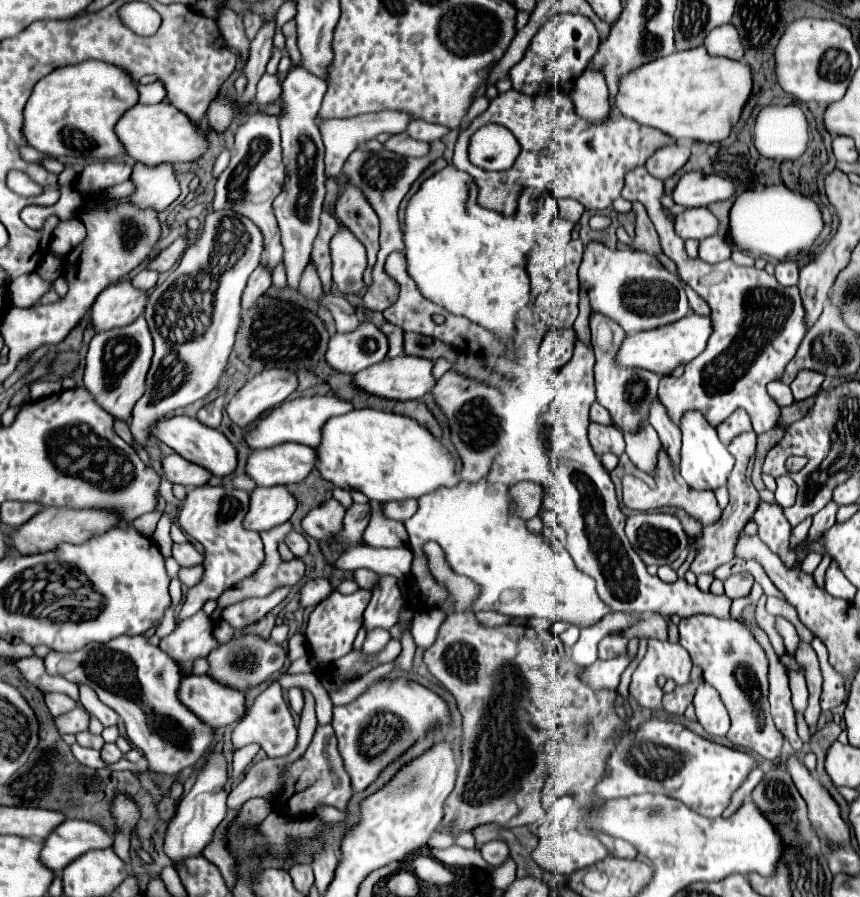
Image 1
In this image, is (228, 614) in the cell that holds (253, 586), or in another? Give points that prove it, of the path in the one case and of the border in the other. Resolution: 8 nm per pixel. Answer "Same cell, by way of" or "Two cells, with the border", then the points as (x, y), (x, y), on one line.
Two cells, with the border (223, 609), (247, 598), (270, 596), (280, 587), (290, 588)

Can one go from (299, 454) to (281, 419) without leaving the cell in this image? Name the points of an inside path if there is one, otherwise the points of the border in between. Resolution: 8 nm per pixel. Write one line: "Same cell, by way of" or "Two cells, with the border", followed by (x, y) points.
Two cells, with the border (254, 450), (272, 448), (273, 446), (284, 444), (285, 442), (296, 442), (299, 444), (306, 444), (307, 446), (312, 446), (313, 448), (316, 448)

